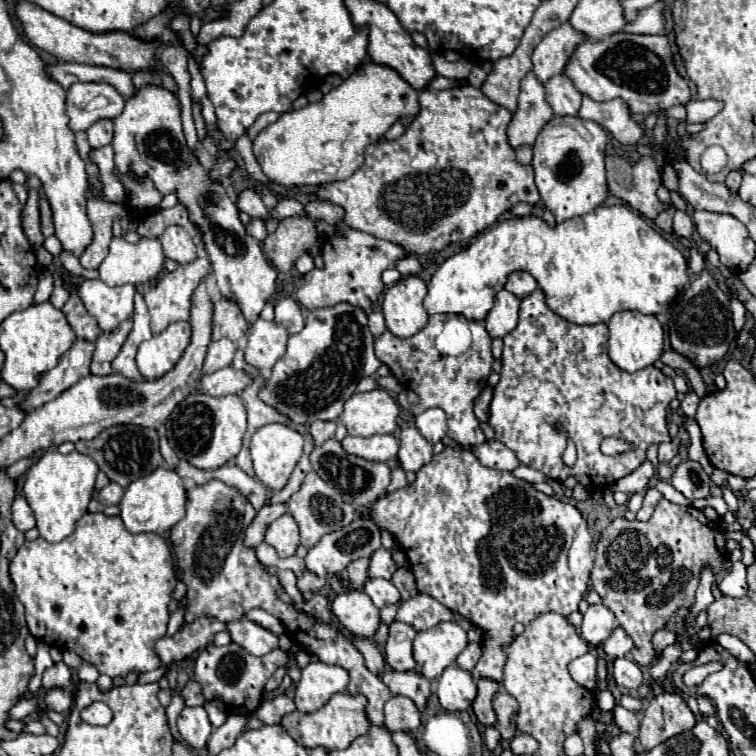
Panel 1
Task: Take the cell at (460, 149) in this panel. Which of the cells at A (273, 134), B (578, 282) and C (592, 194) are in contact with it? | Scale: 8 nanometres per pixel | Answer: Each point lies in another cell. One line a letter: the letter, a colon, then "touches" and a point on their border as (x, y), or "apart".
A: touches (355, 169)
B: touches (485, 229)
C: touches (535, 181)

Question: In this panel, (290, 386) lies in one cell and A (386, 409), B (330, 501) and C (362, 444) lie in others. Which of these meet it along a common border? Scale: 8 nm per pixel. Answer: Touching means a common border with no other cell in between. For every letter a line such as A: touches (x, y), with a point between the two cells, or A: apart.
A: touches (345, 402)
B: apart
C: apart

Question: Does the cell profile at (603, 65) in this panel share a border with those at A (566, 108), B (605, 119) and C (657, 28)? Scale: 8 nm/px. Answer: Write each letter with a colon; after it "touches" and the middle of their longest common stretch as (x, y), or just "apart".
A: touches (573, 84)
B: touches (610, 100)
C: touches (642, 33)

